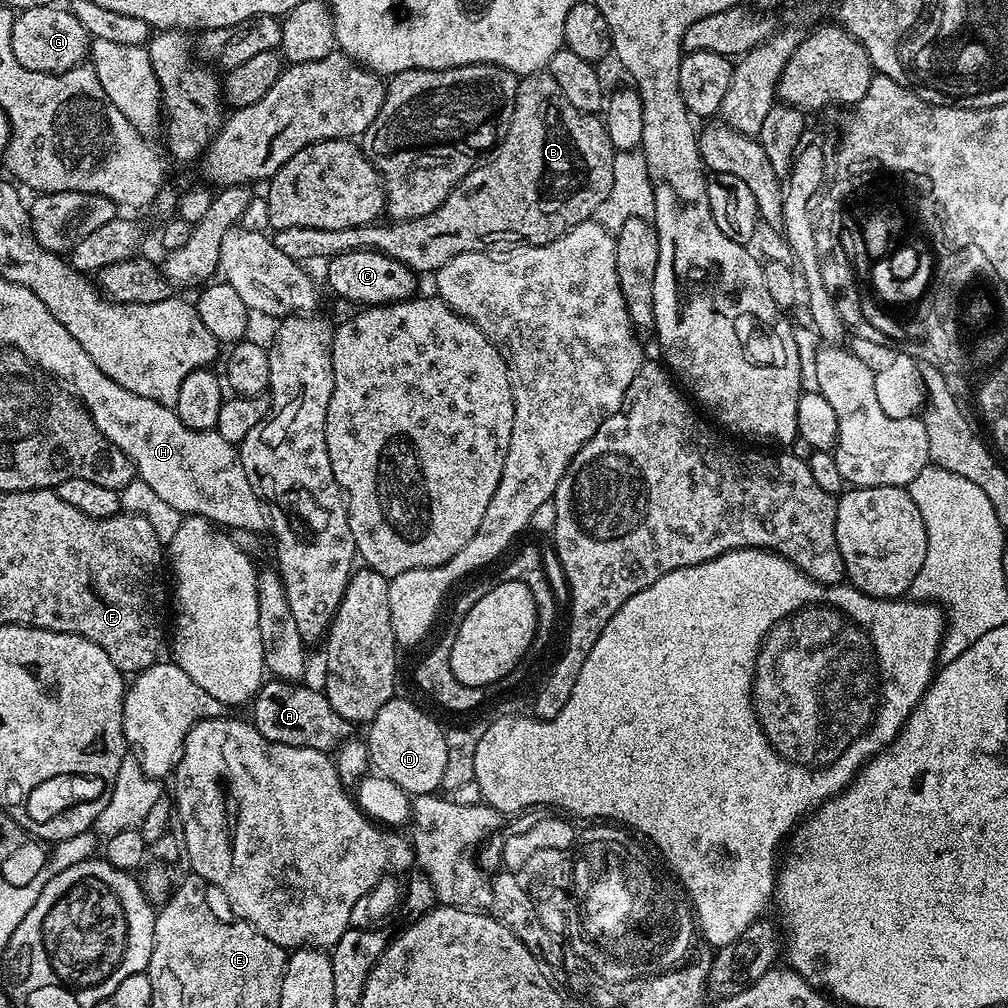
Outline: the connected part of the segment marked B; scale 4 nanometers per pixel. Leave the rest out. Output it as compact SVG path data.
M547 70L535 72L533 76L523 77L516 85L516 105L512 111L512 117L508 119L508 126L502 133L502 139L497 143L494 149L496 157L493 160L477 163L471 172L467 172L463 178L454 186L454 190L450 190L450 194L446 198L446 202L442 202L442 206L438 206L438 210L434 210L425 216L419 216L413 220L398 220L395 222L377 222L374 224L363 224L357 228L347 228L346 230L314 230L314 226L290 226L289 228L275 229L272 241L274 246L278 246L278 250L282 250L282 254L286 254L286 258L297 262L305 262L304 260L321 260L327 262L338 254L346 254L350 250L374 250L381 252L387 256L392 256L398 262L402 262L413 272L417 274L434 274L442 266L446 266L446 262L450 262L450 258L454 258L458 254L470 254L471 252L487 252L495 249L497 246L523 246L525 244L549 244L552 240L568 231L574 224L580 224L583 220L590 220L595 217L598 206L602 206L602 202L606 202L606 194L610 194L610 186L614 186L614 158L617 150L612 147L611 140L608 137L605 128L605 121L599 115L589 114L587 112L579 112L574 110L574 106L570 106L570 101L566 98L566 94L562 94L562 90L558 90L558 82L554 82L554 78Z

